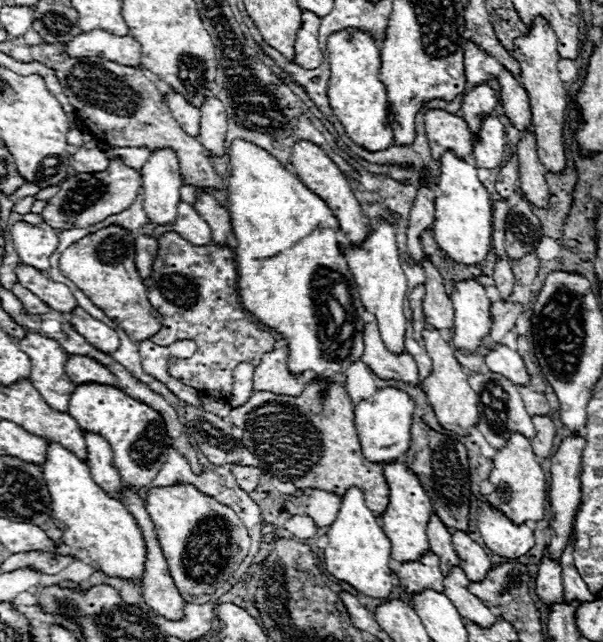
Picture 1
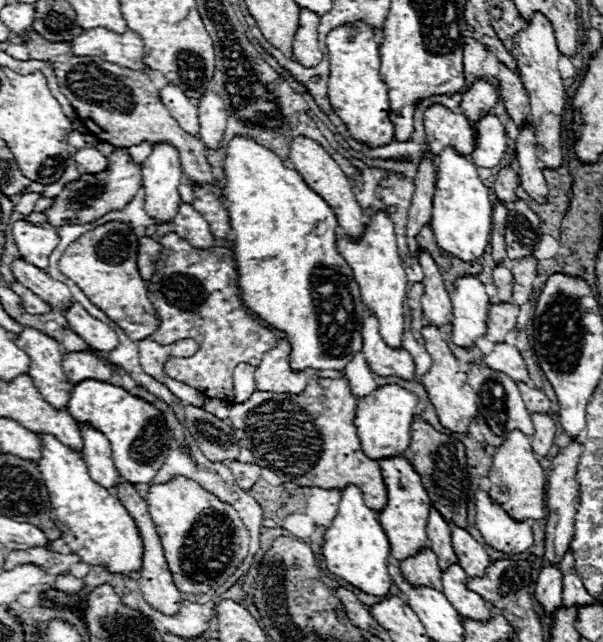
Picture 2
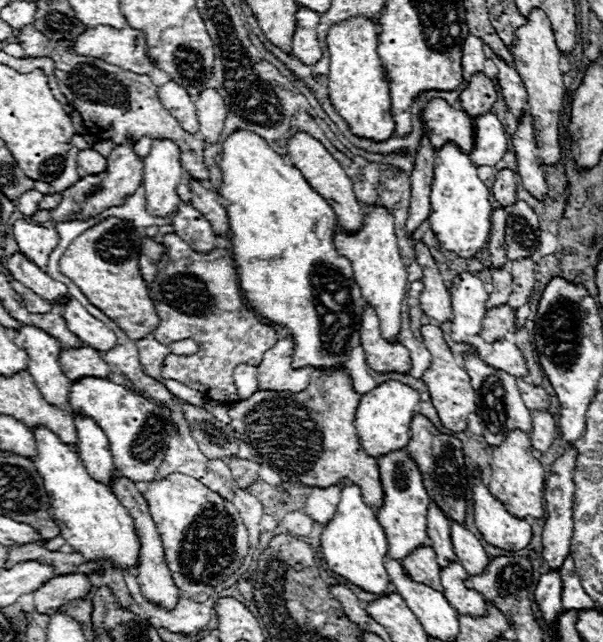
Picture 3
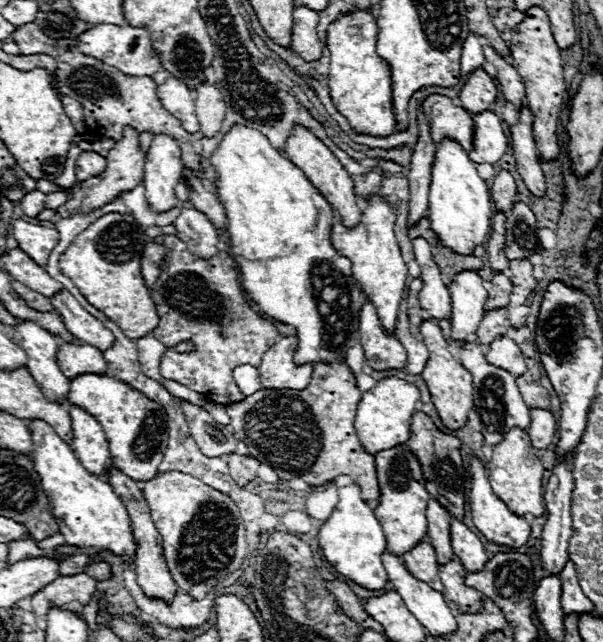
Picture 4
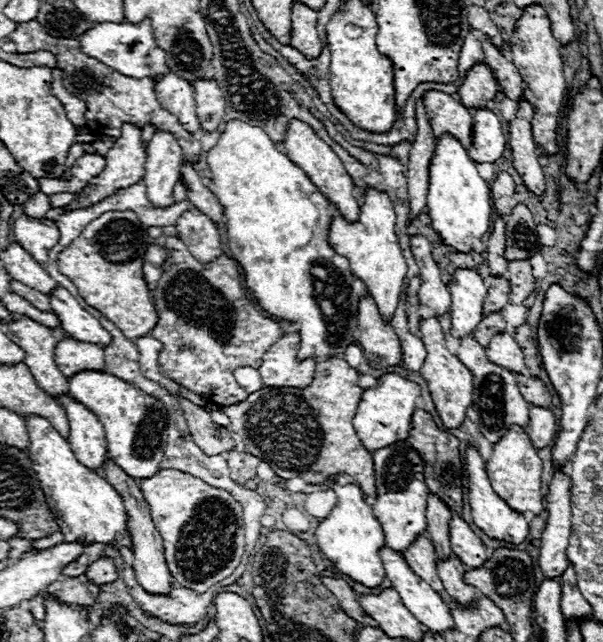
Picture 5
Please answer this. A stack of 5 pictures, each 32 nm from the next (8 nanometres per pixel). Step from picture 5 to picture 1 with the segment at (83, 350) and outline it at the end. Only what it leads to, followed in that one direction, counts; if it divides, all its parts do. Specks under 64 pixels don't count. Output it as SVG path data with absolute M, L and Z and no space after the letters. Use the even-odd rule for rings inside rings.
M70 356L68 362L66 362L66 374L70 376L70 380L78 386L78 384L86 384L86 380L94 380L98 384L110 384L110 386L118 386L116 378L112 376L112 372L86 358L86 356Z

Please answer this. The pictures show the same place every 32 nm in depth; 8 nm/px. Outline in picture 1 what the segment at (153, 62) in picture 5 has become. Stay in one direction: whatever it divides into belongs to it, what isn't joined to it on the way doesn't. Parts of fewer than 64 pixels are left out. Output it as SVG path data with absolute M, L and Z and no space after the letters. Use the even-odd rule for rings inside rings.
M92 30L86 34L74 36L74 40L64 44L64 54L82 58L82 56L102 56L106 60L138 66L140 64L140 44L132 34L128 36L112 36L104 30Z

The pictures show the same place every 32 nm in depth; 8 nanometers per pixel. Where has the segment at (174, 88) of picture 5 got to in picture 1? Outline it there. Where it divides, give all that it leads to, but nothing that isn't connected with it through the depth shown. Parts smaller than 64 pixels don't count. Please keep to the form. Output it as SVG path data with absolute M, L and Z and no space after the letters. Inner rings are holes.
M170 92L168 98L166 98L166 104L172 112L172 116L178 120L180 128L184 132L190 132L190 136L198 136L198 128L200 128L200 112L196 108L192 108L180 94L176 92Z

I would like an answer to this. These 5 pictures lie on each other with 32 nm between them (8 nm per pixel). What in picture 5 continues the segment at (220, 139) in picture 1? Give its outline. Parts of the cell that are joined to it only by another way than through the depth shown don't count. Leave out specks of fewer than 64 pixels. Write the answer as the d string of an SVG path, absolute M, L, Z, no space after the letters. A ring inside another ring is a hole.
M198 80L196 82L196 108L198 118L202 120L204 132L214 132L222 124L224 118L224 94L214 80Z

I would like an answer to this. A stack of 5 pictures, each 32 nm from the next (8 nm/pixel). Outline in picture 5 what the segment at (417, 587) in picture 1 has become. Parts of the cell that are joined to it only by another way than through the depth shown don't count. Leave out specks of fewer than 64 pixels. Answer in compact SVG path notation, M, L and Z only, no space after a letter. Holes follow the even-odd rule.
M418 536L418 540L404 552L404 560L410 564L412 572L418 574L420 580L426 580L434 590L444 592L444 586L436 572L436 550L426 536Z

